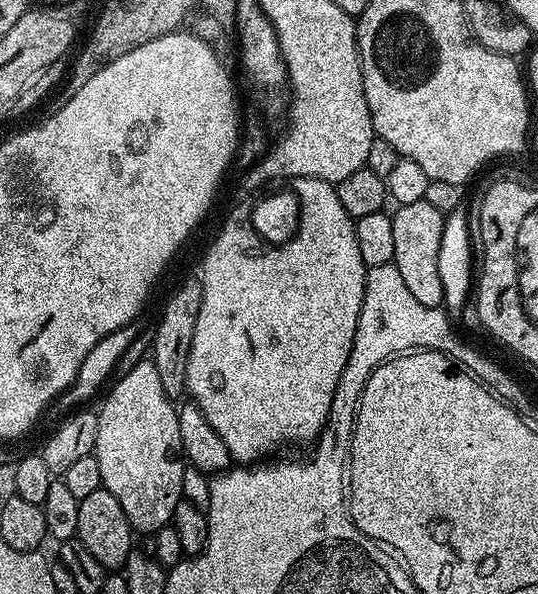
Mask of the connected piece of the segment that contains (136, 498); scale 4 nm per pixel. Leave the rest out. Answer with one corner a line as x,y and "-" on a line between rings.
151,358
140,360
112,389
108,392
108,397
104,400
104,405
98,408
98,438
96,439
95,455
98,458
98,466
102,469
102,486
106,490
110,490
110,494
114,494
114,498
118,498
118,503
122,506
122,514
126,514
126,518
132,523
133,529
140,534
155,534
160,528
169,527
172,523
172,515
178,506
178,502
182,499
182,478
184,477
184,469
186,461
182,455
180,446
180,435
178,434
178,418
176,413
177,405
164,392
162,386
162,378
158,375
158,366
154,366

